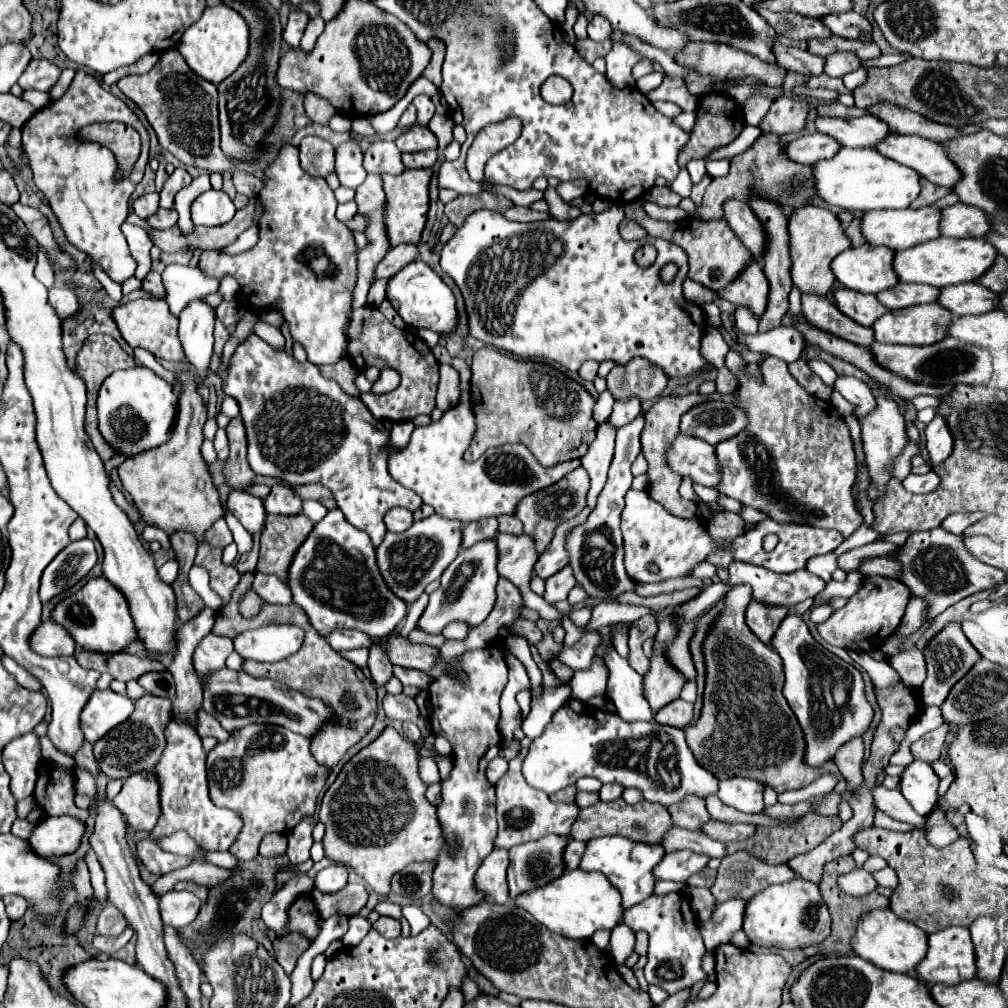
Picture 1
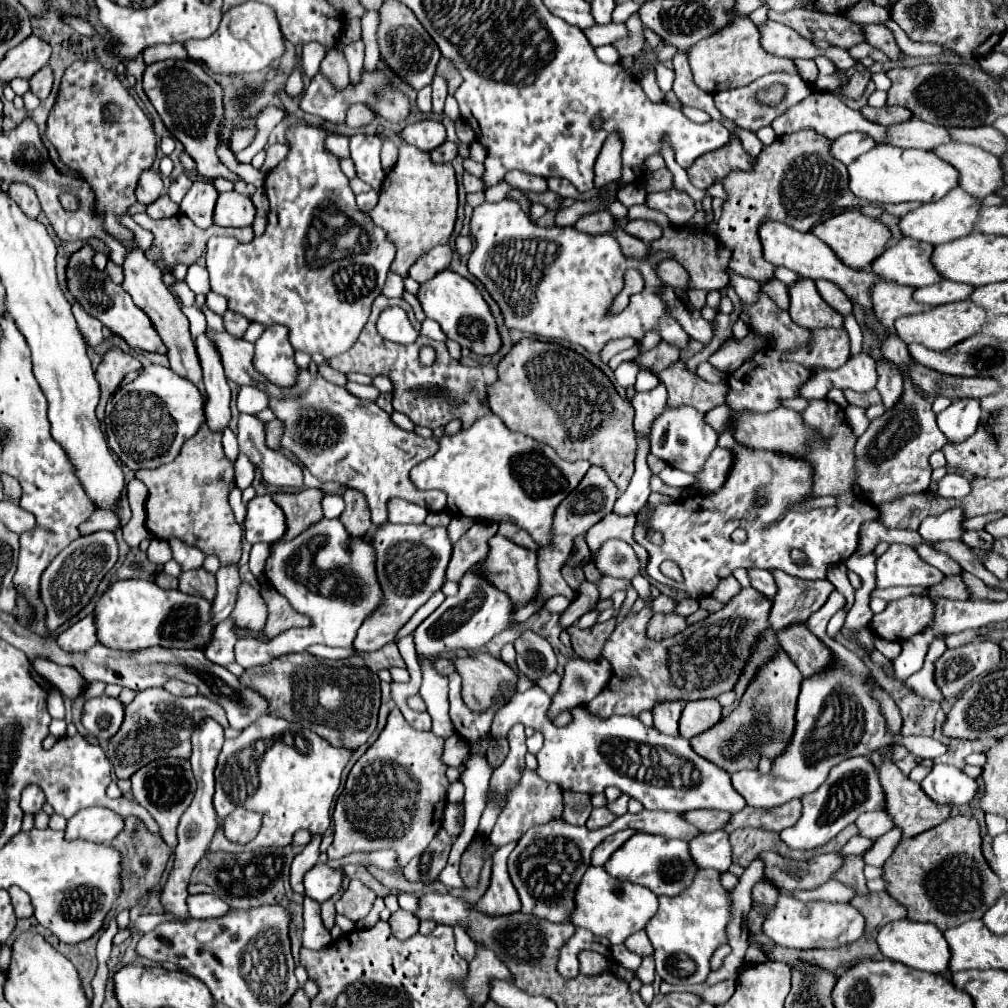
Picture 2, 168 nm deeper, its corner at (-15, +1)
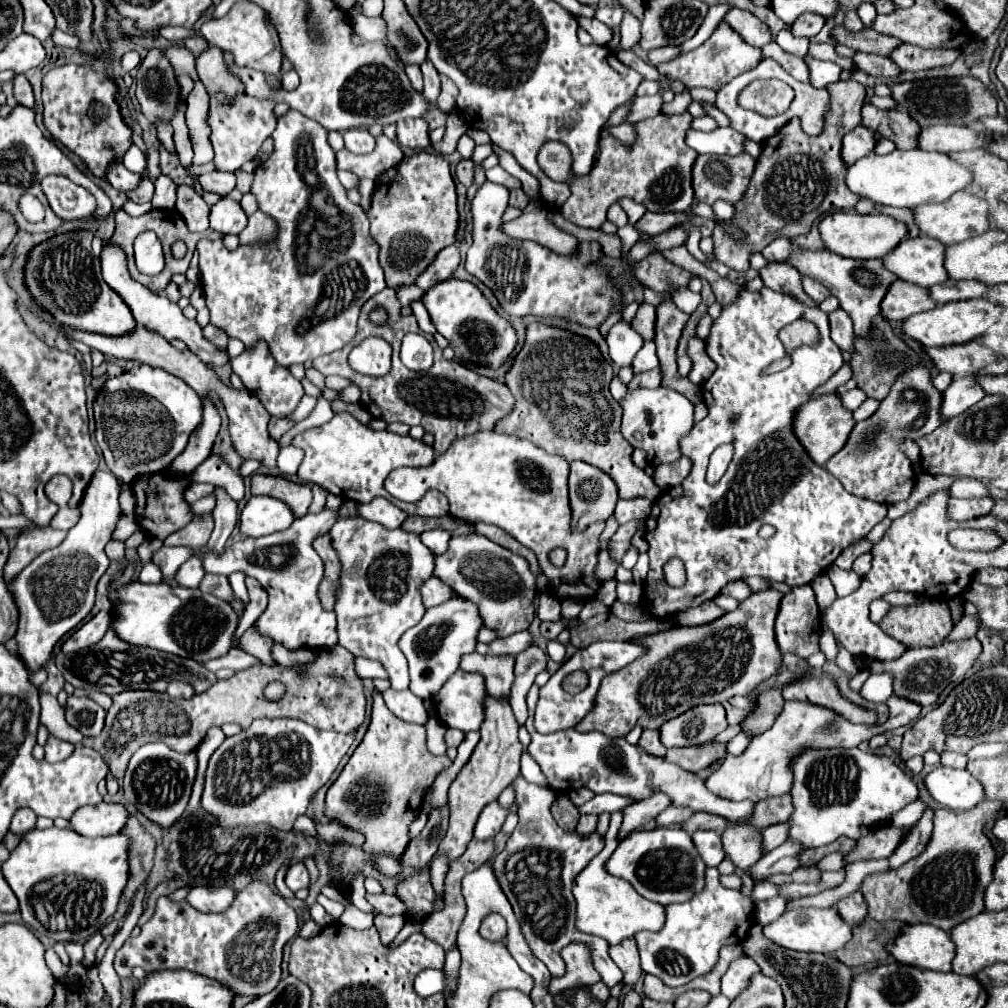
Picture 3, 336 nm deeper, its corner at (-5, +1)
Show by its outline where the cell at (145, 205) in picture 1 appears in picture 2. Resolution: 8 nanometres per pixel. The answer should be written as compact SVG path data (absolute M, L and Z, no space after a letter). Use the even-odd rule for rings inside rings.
M149 169L147 173L143 173L141 181L139 181L139 189L135 191L137 201L143 205L151 205L153 201L157 201L163 195L165 187L163 181L159 177L159 173L155 169Z

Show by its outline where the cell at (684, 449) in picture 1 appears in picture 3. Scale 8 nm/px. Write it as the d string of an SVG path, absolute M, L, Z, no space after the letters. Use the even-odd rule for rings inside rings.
M637 387L625 393L625 397L621 399L621 407L623 407L621 435L633 447L639 447L647 453L647 461L651 467L671 463L681 457L679 439L693 427L693 403L685 395L669 387L655 389Z

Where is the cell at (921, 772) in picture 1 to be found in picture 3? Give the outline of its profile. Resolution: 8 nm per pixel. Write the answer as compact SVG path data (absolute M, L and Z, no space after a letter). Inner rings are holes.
M939 765L925 777L925 787L935 801L953 811L973 809L985 799L983 785L965 769Z

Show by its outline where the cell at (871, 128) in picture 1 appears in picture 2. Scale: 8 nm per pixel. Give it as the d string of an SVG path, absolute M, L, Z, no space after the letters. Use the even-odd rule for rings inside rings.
M911 117L911 119L903 121L903 123L889 125L885 139L893 147L925 149L925 151L951 141L945 127L939 127L939 125L933 125L933 123L925 123L925 121L919 121L915 117Z

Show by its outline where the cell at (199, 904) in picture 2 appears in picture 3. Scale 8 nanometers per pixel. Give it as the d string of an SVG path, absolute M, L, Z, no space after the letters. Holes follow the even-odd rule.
M197 885L189 891L187 901L201 911L221 913L225 911L235 897L235 889L231 885Z

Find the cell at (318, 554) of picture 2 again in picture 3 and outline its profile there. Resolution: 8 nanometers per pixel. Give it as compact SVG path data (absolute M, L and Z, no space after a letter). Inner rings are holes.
M325 509L317 515L307 513L305 517L295 519L295 523L289 529L277 531L273 535L263 535L257 539L247 537L239 543L233 543L231 547L225 547L221 553L211 551L207 545L203 545L199 551L191 547L163 545L153 553L151 563L155 563L161 569L165 581L175 579L179 567L191 557L197 557L207 573L231 575L233 571L243 571L245 575L259 579L259 583L269 595L269 605L255 621L255 629L267 629L263 631L265 635L269 635L277 643L283 643L289 649L333 647L337 643L337 621L335 613L321 609L321 603L317 601L317 587L323 577L323 565L321 557L317 557L313 549L313 541L333 527L333 523L337 521L337 513L339 509Z

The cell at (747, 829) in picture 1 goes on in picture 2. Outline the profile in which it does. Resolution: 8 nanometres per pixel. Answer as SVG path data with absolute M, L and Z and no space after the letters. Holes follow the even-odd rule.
M697 809L697 811L691 811L691 813L685 813L685 817L695 827L699 827L703 833L719 831L731 821L731 813L727 813L727 811L713 811L713 809Z

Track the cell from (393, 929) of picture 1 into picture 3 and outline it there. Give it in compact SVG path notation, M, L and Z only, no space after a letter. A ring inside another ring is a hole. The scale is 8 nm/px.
M375 915L375 927L381 935L383 945L389 945L397 937L403 925L405 925L403 915Z

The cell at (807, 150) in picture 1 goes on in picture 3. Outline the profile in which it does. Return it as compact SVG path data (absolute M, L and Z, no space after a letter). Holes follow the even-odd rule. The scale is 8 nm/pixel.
M859 125L857 129L853 129L849 135L843 137L843 159L847 161L847 165L853 165L857 159L865 157L867 153L871 153L877 145L877 131Z

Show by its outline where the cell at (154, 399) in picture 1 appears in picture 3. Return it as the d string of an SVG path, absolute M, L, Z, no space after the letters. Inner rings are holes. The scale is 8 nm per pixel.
M137 365L105 381L97 391L93 409L97 423L95 437L105 463L123 483L133 483L145 473L165 471L165 465L185 449L189 435L203 415L201 399L183 379L149 365Z

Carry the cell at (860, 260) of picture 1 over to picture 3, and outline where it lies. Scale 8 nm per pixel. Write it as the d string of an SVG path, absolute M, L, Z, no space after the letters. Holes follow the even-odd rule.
M915 237L901 241L883 261L899 279L929 289L949 279L943 265L945 249L947 245L933 237Z

